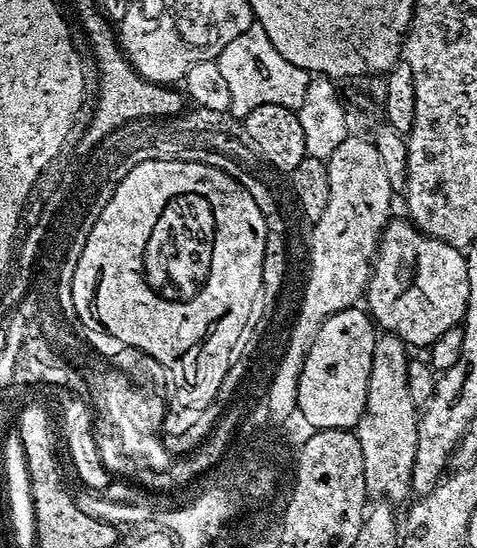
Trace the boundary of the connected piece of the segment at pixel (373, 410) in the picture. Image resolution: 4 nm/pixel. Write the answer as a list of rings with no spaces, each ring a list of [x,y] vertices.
[[[381,332],[374,343],[374,355],[370,363],[370,379],[366,382],[366,407],[360,422],[354,430],[362,447],[363,466],[365,467],[365,491],[372,499],[383,499],[388,503],[407,502],[412,493],[412,472],[414,471],[414,454],[418,451],[418,407],[410,399],[408,386],[409,346],[400,337],[392,333]]]

